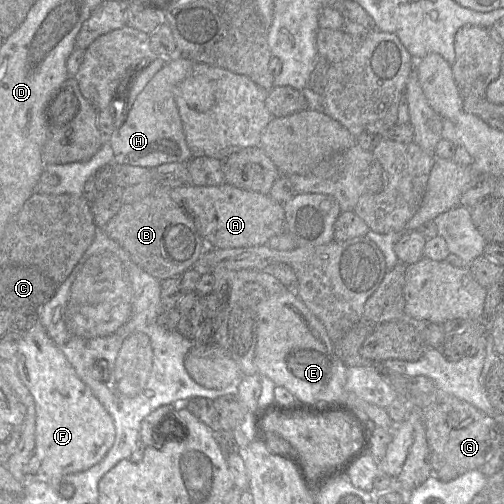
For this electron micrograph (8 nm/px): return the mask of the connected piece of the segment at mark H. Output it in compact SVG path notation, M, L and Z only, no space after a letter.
M176 54L137 96L123 122L107 138L113 149L115 164L156 168L164 163L187 163L192 158L175 101L175 90L190 75L194 64L192 60Z

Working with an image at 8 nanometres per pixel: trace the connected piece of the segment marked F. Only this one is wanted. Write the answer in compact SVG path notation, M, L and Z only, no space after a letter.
M39 320L25 332L15 364L35 401L35 447L44 452L40 477L58 492L58 485L64 476L86 471L106 456L115 441L113 419L76 374Z

